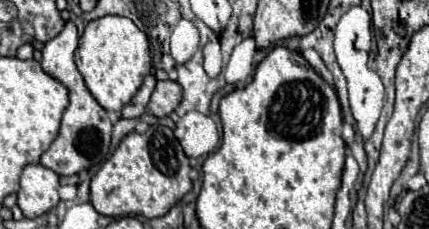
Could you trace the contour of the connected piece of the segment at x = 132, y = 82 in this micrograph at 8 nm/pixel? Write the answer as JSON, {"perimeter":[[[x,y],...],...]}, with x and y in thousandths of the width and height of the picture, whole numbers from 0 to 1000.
{"perimeter":[[[240,70],[203,105],[184,201],[175,218],[175,279],[189,314],[198,376],[217,428],[254,489],[282,489],[282,472],[315,419],[333,341],[352,314],[352,236],[343,157],[287,70]]]}

